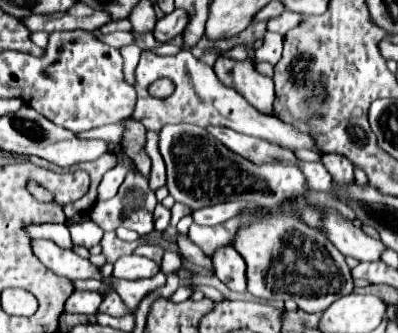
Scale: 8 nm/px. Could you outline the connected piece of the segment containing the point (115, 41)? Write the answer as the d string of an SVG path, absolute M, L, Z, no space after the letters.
M95 29L95 31L91 31L99 41L103 41L103 43L107 43L107 45L111 45L111 47L123 47L123 45L127 45L127 43L133 43L133 35L131 33L111 33L111 35L101 35L101 31L99 29Z

